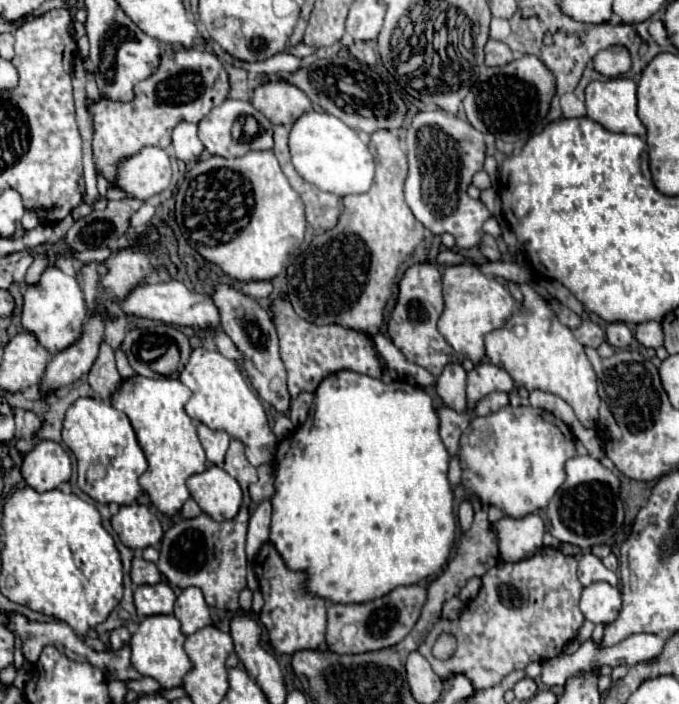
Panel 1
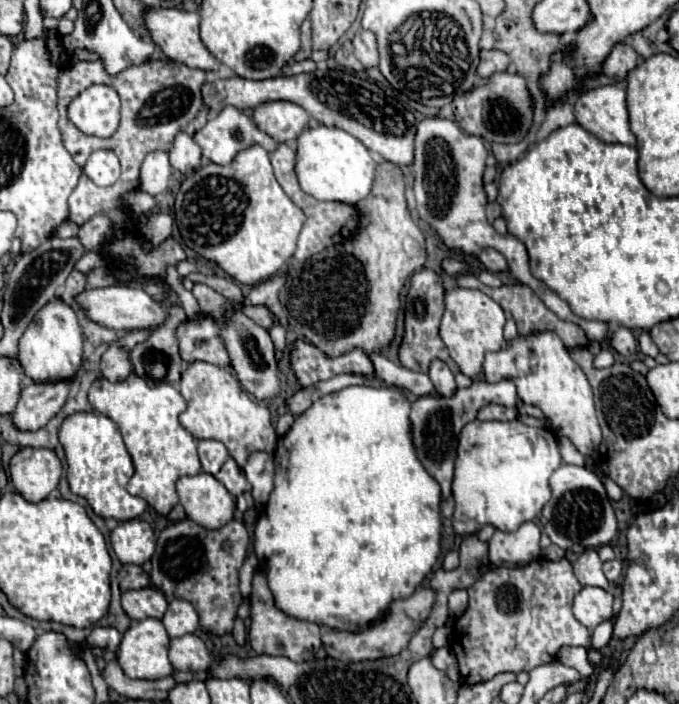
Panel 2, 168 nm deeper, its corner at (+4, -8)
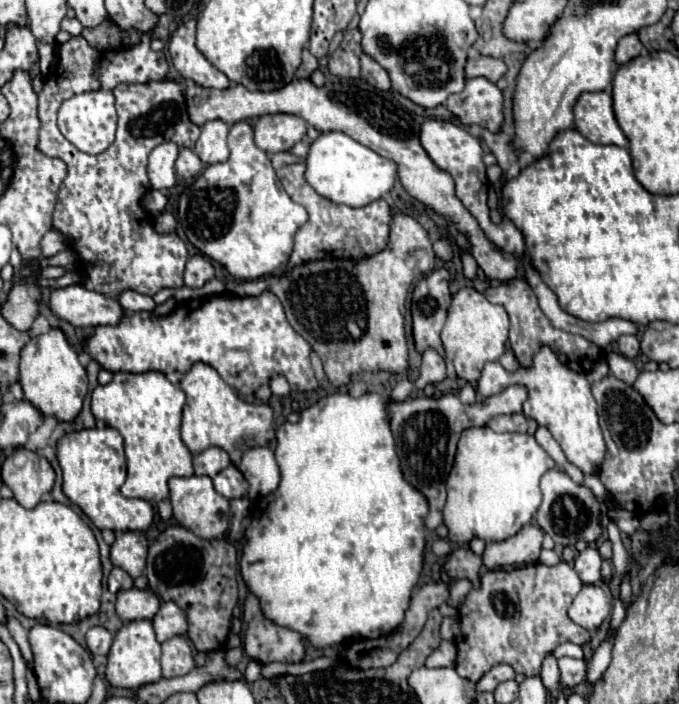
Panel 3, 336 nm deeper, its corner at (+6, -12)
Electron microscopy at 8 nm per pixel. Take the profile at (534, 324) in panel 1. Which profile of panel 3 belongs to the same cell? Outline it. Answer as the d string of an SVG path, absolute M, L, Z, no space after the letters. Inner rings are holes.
M544 346L534 356L534 366L520 368L520 372L506 372L498 362L486 364L482 370L482 376L478 380L476 392L482 398L488 398L488 396L500 394L508 384L516 384L516 382L524 384L530 394L528 402L524 404L524 416L536 420L538 426L544 426L550 430L550 434L560 444L560 448L570 464L578 466L584 474L596 474L604 460L606 444L604 444L602 430L598 424L596 400L592 398L586 376L580 376L578 372L564 368L564 364L560 364L560 360L556 360L554 352Z

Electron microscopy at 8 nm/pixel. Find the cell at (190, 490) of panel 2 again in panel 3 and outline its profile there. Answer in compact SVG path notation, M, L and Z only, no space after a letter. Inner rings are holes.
M188 476L188 478L170 478L170 502L172 502L172 516L176 522L200 538L208 540L222 540L228 530L228 500L214 490L214 484L208 476Z

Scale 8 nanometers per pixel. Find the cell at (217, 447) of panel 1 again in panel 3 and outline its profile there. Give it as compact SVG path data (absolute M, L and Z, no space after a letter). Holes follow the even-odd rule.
M208 448L200 454L194 454L194 474L206 474L214 478L220 470L230 464L230 456L222 448Z

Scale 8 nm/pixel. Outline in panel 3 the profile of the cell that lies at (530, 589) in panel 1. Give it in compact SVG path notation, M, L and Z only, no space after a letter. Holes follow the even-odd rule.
M564 560L556 566L544 566L544 564L530 564L516 570L492 570L486 572L480 578L480 586L472 588L466 596L464 604L458 608L460 612L460 634L454 640L458 646L458 658L456 658L456 672L462 678L468 678L472 682L478 682L492 666L496 664L510 664L516 672L522 672L526 676L538 676L540 664L548 652L554 652L556 646L564 642L574 644L586 644L590 640L588 630L580 628L568 618L568 606L572 604L574 596L580 592L582 582L572 566L568 566Z

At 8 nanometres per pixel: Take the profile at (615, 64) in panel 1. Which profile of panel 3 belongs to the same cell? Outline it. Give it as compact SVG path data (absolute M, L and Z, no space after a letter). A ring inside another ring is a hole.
M634 32L634 34L628 34L628 36L624 36L624 38L618 42L616 62L618 62L618 64L626 64L628 60L640 56L642 52L644 52L644 46L642 46L638 34L636 34L636 32Z

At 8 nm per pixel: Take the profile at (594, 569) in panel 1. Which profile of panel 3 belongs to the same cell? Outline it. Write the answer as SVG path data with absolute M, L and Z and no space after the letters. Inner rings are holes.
M588 546L584 552L576 556L576 572L584 584L598 584L600 580L600 564L602 556L598 554L596 546Z

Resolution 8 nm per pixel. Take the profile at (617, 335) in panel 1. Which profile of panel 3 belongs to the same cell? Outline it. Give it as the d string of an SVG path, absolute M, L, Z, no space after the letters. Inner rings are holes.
M630 334L620 336L620 338L618 338L618 350L620 350L620 354L624 354L626 358L636 358L638 352L640 352L640 342L638 342L636 336L630 336Z

